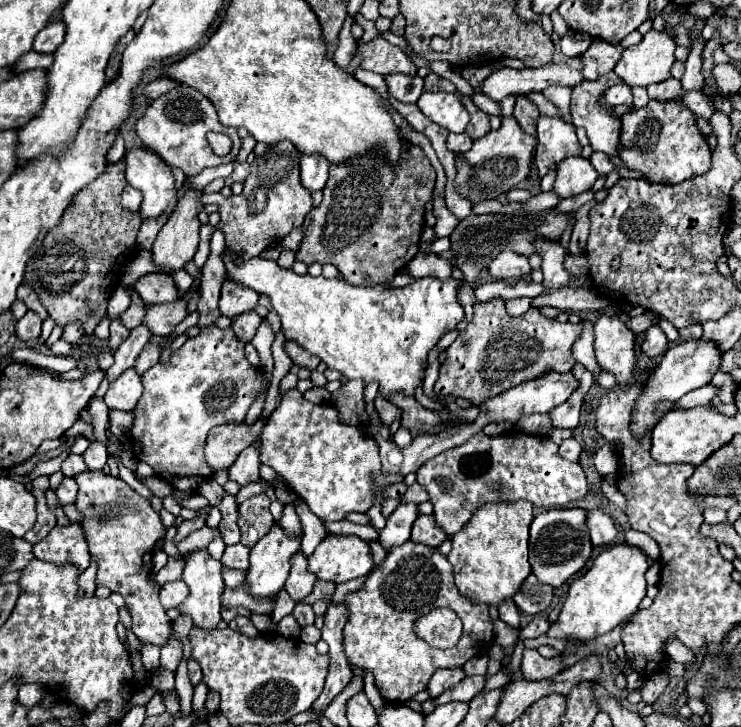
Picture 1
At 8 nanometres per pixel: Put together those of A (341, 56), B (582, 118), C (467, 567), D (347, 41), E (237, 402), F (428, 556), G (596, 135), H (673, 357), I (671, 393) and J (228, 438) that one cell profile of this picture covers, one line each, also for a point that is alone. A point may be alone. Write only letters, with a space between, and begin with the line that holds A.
A D
B G
C
E
F
H I
J

